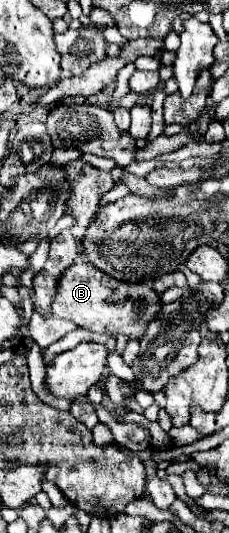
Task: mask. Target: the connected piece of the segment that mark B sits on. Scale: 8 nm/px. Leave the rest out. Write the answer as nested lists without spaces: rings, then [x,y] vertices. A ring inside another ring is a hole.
[[[77,258],[73,266],[69,266],[61,278],[57,280],[57,294],[51,304],[53,314],[73,320],[79,328],[87,328],[91,332],[101,332],[101,334],[125,334],[129,338],[141,338],[147,324],[153,320],[153,316],[159,312],[161,302],[153,288],[145,282],[141,284],[125,284],[123,280],[115,280],[113,276],[101,272],[99,268],[93,268],[85,258]],[[145,296],[145,314],[137,316],[133,312],[133,302]]]

